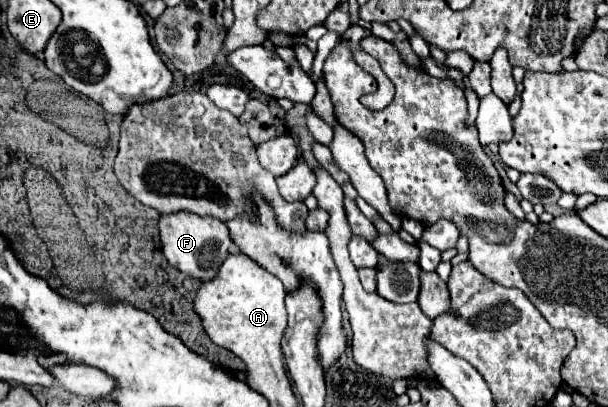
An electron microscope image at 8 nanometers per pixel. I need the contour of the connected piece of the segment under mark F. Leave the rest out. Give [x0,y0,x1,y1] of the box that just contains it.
[159,212,233,282]

